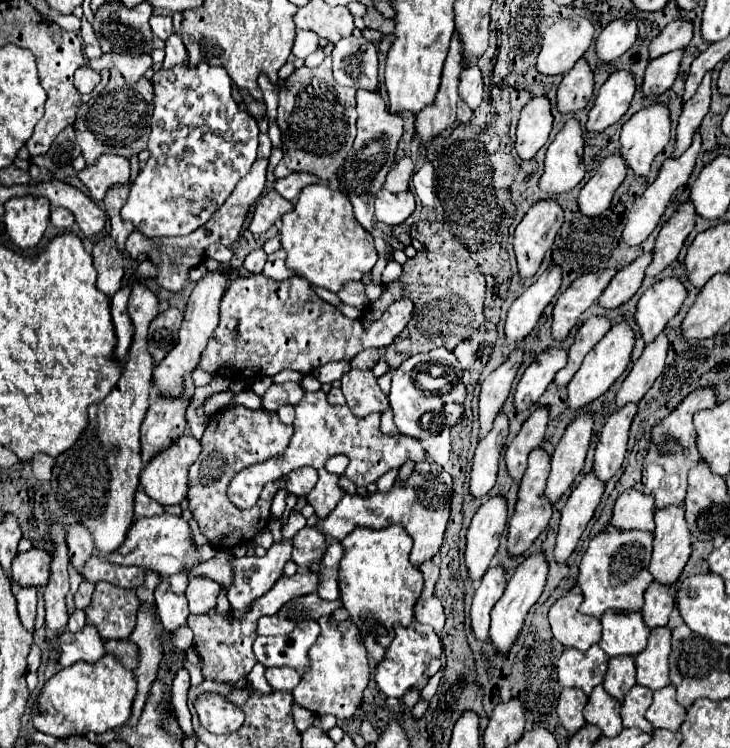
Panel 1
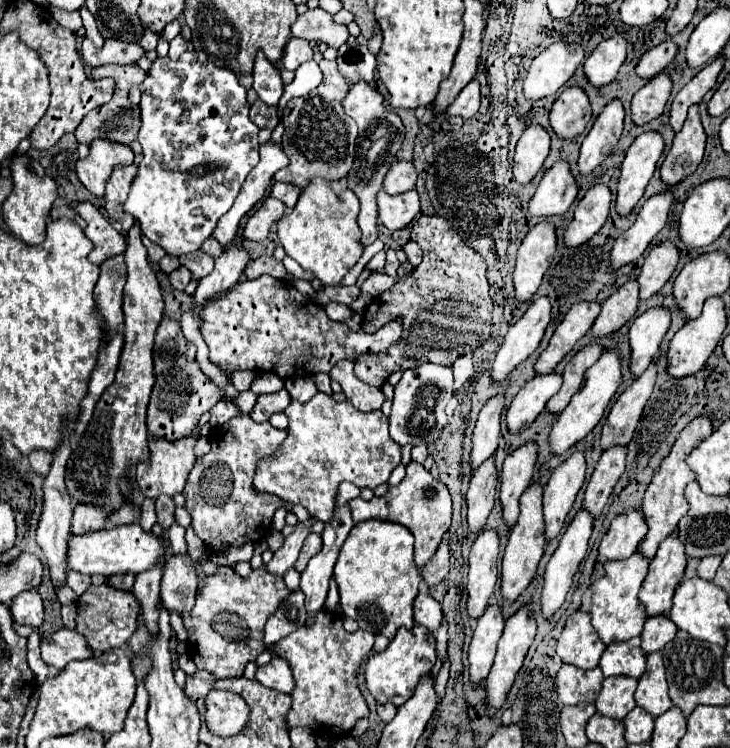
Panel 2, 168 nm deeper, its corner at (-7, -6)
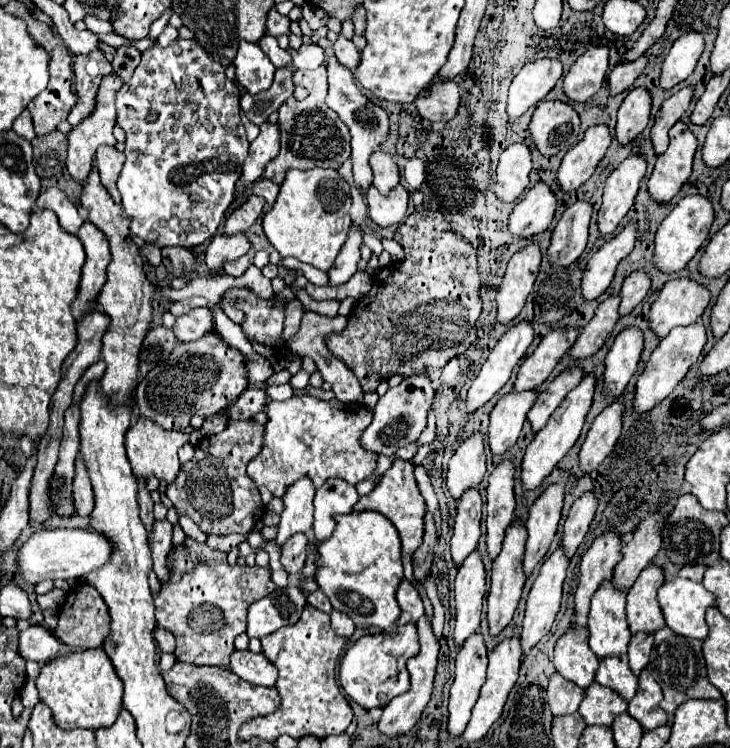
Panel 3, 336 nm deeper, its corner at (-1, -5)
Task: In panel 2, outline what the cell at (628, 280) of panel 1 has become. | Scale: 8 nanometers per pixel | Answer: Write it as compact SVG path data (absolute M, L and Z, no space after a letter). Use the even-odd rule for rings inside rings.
M627 281L601 305L601 313L591 327L593 337L607 337L617 329L621 329L635 315L637 303L639 303L639 285L637 281Z

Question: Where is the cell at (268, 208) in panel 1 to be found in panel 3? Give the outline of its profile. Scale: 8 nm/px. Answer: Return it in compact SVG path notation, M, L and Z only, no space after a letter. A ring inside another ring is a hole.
M251 196L241 208L237 208L229 218L227 218L227 224L225 224L225 234L227 236L233 236L233 234L243 234L247 232L255 220L263 214L263 206L265 206L265 200L261 196Z

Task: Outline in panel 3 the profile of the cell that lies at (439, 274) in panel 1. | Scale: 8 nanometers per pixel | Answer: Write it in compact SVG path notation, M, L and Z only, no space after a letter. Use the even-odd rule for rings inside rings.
M439 212L409 214L397 228L395 240L403 244L405 260L373 274L371 290L355 302L351 324L341 334L327 338L331 352L359 378L363 392L375 392L393 374L427 372L431 380L437 380L443 366L455 356L451 340L463 340L467 332L477 336L475 322L483 308L475 248L459 238Z

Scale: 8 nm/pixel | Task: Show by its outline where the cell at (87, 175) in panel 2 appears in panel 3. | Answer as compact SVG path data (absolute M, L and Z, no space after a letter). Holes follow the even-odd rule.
M111 74L103 78L103 84L99 88L99 100L95 106L95 112L83 120L83 124L75 126L69 134L69 154L67 154L67 170L71 174L73 180L85 184L91 170L93 170L93 162L95 162L95 154L99 146L115 146L117 140L113 136L113 126L115 126L115 118L117 118L117 108L115 108L115 94L117 90L123 86L123 80L119 80L119 76Z

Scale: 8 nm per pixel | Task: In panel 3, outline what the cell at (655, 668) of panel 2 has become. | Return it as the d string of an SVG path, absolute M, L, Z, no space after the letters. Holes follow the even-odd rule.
M645 668L639 674L639 688L637 694L629 702L629 714L645 728L653 730L661 724L667 724L667 714L659 708L659 702L663 700L661 686L653 680L649 670Z

